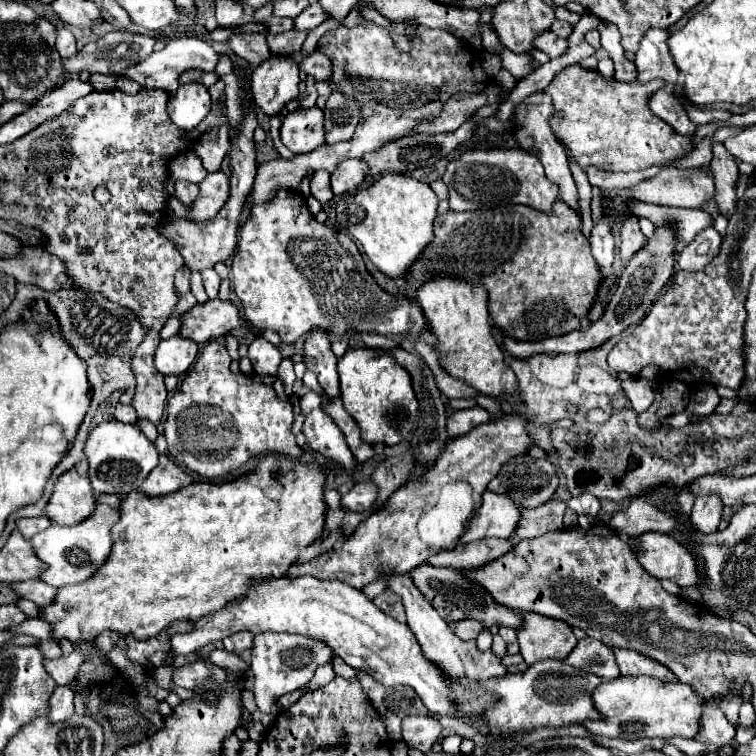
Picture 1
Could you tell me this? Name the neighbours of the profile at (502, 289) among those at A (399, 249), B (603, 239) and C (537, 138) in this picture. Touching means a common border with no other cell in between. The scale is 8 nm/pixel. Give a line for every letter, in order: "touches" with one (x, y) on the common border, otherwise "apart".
A: touches (424, 246)
B: touches (595, 260)
C: touches (568, 206)

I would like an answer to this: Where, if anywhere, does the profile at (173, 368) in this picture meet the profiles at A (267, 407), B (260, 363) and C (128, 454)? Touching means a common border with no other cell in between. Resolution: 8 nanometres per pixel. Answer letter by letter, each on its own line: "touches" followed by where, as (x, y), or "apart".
A: touches (193, 363)
B: apart
C: apart

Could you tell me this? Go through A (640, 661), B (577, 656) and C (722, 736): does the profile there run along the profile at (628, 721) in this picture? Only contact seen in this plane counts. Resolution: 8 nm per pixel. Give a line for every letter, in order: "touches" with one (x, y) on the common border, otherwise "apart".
A: touches (649, 675)
B: touches (611, 679)
C: touches (698, 720)

